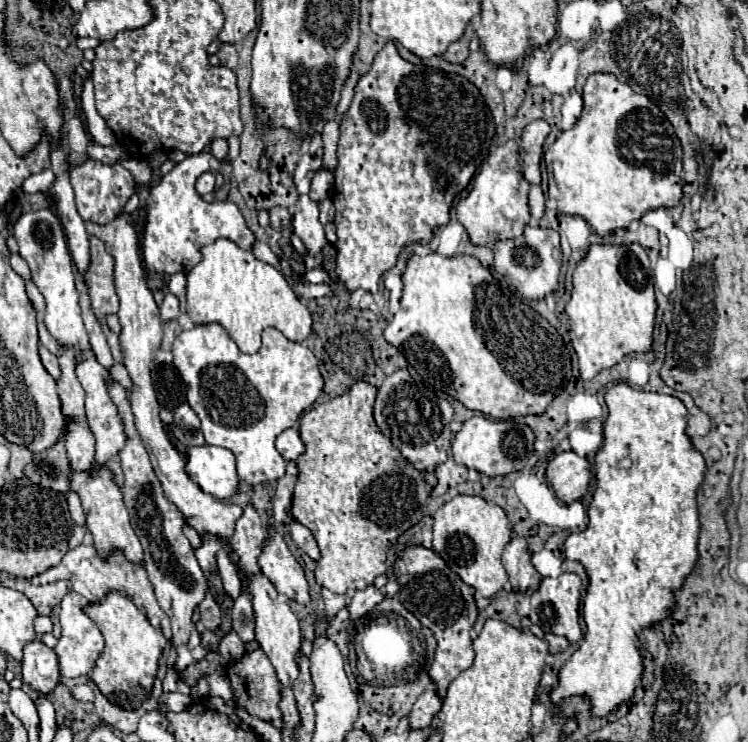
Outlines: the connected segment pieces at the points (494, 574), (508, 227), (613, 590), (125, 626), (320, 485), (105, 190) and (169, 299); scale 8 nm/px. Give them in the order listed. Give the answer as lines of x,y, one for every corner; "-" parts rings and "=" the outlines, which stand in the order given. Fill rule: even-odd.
456,495
452,501
448,501
444,507
440,507
434,515
434,539
432,539
432,549
434,553
438,553
446,565
466,583
472,585
476,589
478,597
494,597
500,589
504,589
504,585
508,583
506,571
502,567
502,549
510,543
510,523
506,519
506,513
494,505
484,501
482,497
474,497
474,495
=
506,141
484,159
480,173
472,181
470,193
456,203
456,217
468,231
470,243
492,247
496,241
520,237
530,221
528,189
530,183
522,175
518,145
514,141
=
616,383
604,395
608,417
602,421
604,443
596,451
596,491
588,505
590,523
586,531
572,533
564,541
566,559
584,565
588,573
588,587
584,597
584,623
586,633
576,653
566,661
558,673
558,685
550,691
550,701
558,707
564,699
580,695
590,703
592,717
606,717
622,703
630,701
642,681
644,665
636,647
638,631
644,631
668,615
676,607
676,591
690,575
698,551
698,511
696,489
704,479
704,459
692,447
690,437
684,433
688,411
676,397
664,393
646,393
=
110,591
102,601
86,605
84,613
98,625
100,633
104,635
104,649
94,665
90,679
114,705
124,709
138,709
152,691
160,653
168,645
162,629
154,627
146,613
120,591
=
360,381
352,385
350,391
342,397
308,409
300,421
300,437
306,445
306,451
296,461
298,481
292,495
290,515
298,523
308,527
318,541
322,559
316,563
316,583
330,589
332,593
366,589
374,583
378,575
384,575
388,549
398,541
404,531
422,521
430,497
422,471
406,461
374,423
374,399
376,389
366,381
=
88,159
82,165
76,165
70,169
70,183
74,187
76,195
76,207
84,221
92,221
98,225
110,223
126,205
126,201
136,193
136,181
130,175
128,169
122,165
104,165
100,161
=
168,293
164,297
164,303
160,305
160,315
162,315
162,321
174,321
174,319
178,319
178,315
180,315
178,299
172,293

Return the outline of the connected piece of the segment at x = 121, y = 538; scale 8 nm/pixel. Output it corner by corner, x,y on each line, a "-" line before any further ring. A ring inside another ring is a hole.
92,465
86,471
70,469
70,489
80,495
86,525
94,537
94,545
100,555
106,555
112,549
122,549
130,561
142,561
142,545
130,525
130,515
124,505
124,495
114,481
114,473
106,465

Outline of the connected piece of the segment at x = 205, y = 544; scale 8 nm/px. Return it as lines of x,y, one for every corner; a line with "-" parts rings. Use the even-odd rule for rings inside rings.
202,541
200,549
196,549
196,557
198,557
198,563
202,567
204,573
212,575
218,571
218,563
216,563
216,553
220,551
222,547
218,545
218,541

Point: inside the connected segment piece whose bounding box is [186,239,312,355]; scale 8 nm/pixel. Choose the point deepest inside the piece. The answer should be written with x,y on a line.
229,286

